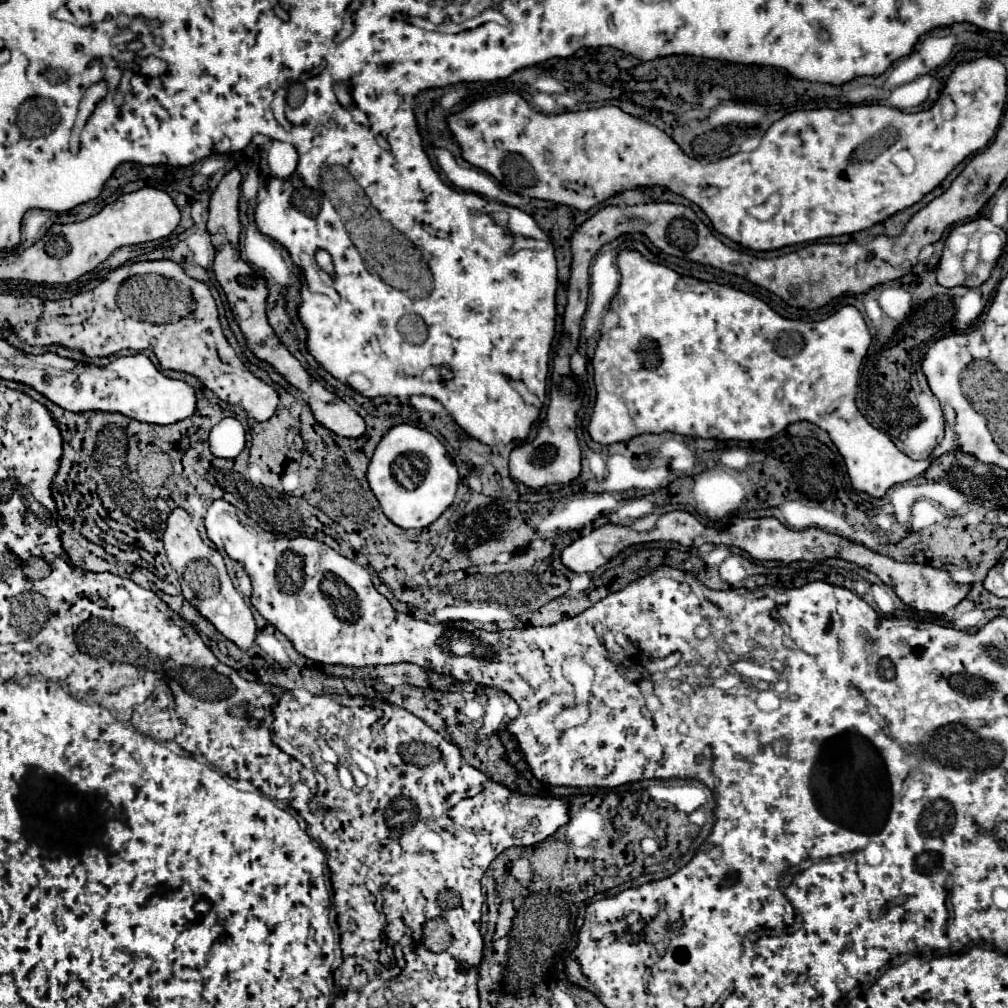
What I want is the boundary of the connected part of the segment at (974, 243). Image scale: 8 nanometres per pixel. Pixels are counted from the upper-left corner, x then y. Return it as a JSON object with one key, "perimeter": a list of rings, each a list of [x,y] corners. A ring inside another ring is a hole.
{"perimeter":[[[980,217],[976,221],[956,225],[944,243],[942,259],[938,263],[938,283],[948,289],[956,285],[980,287],[982,283],[988,281],[1004,247],[1006,247],[1006,231],[994,225],[988,217]],[[988,241],[994,241],[994,243],[988,243]]]}

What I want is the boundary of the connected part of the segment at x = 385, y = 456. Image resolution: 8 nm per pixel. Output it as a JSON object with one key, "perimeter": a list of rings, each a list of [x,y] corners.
{"perimeter":[[[414,425],[392,427],[370,459],[366,479],[384,515],[402,529],[422,529],[436,521],[454,501],[458,487],[458,469],[444,445],[428,431]]]}

